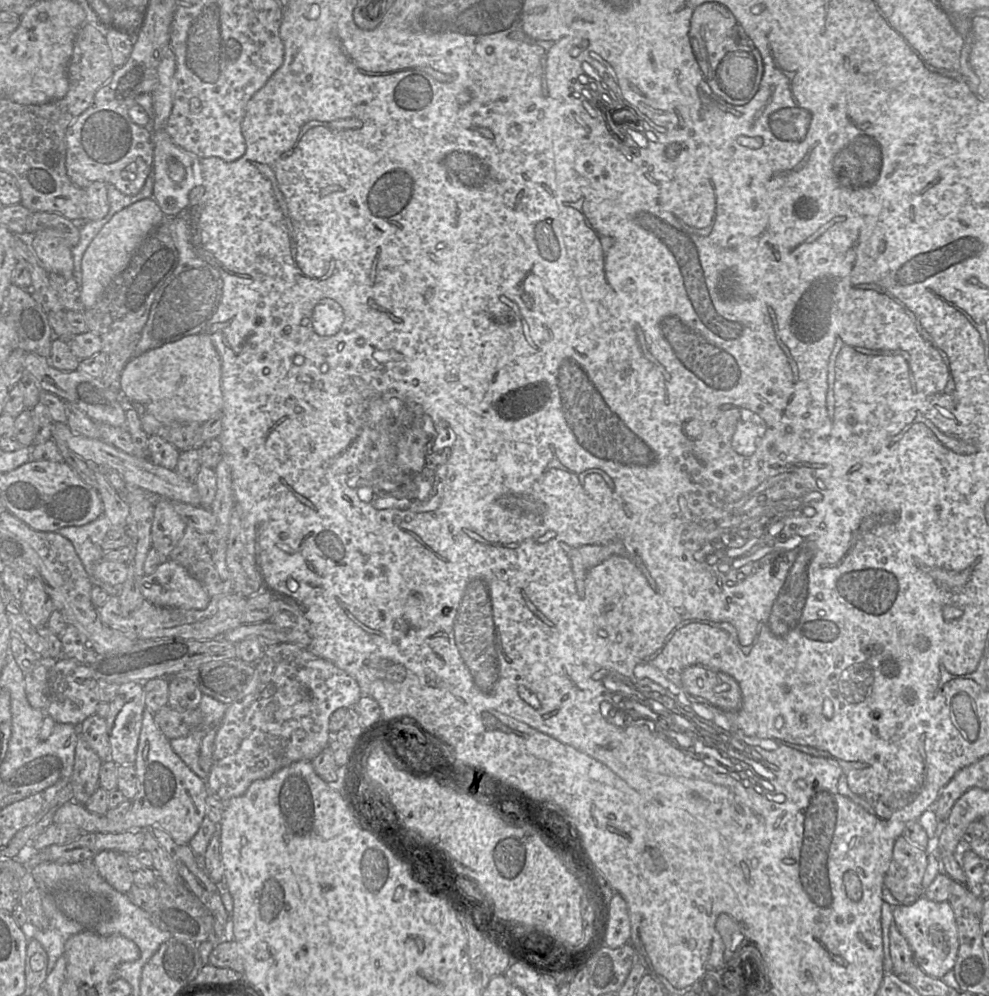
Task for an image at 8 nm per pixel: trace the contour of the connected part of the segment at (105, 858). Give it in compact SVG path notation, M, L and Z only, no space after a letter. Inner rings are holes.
M104 850L92 859L92 863L108 884L117 891L128 894L134 880L125 854Z

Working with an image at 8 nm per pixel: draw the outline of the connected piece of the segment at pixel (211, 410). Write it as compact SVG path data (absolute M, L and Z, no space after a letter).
M207 334L184 337L130 359L120 385L122 394L162 425L202 423L222 412L222 366Z

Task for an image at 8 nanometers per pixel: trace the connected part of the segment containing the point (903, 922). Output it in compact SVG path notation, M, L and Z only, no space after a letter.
M921 896L915 902L892 907L893 920L913 951L914 961L927 975L942 978L955 964L959 940L953 909L948 902L936 902Z

